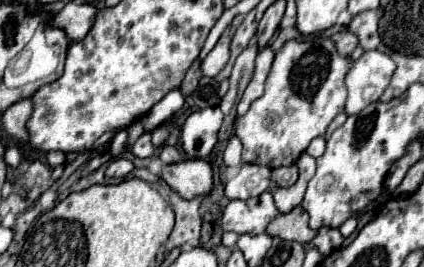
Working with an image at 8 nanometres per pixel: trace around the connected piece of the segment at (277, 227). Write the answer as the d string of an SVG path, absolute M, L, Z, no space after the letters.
M297 206L295 210L291 210L291 214L279 214L275 222L267 226L267 234L279 236L281 240L295 240L307 244L317 236L317 230L311 230L307 222L307 212L301 206Z

